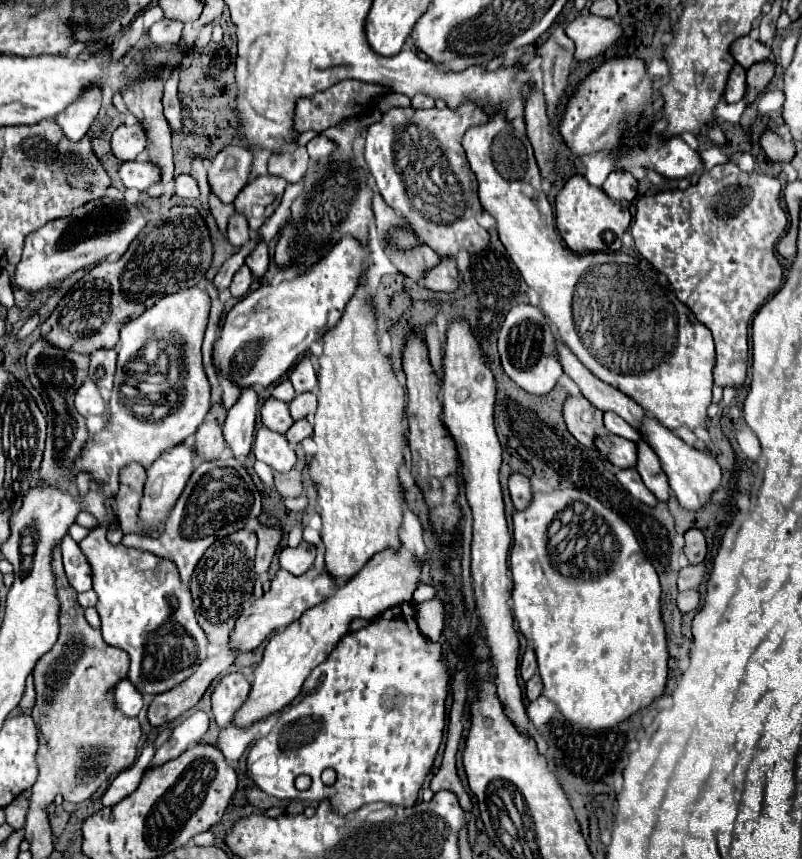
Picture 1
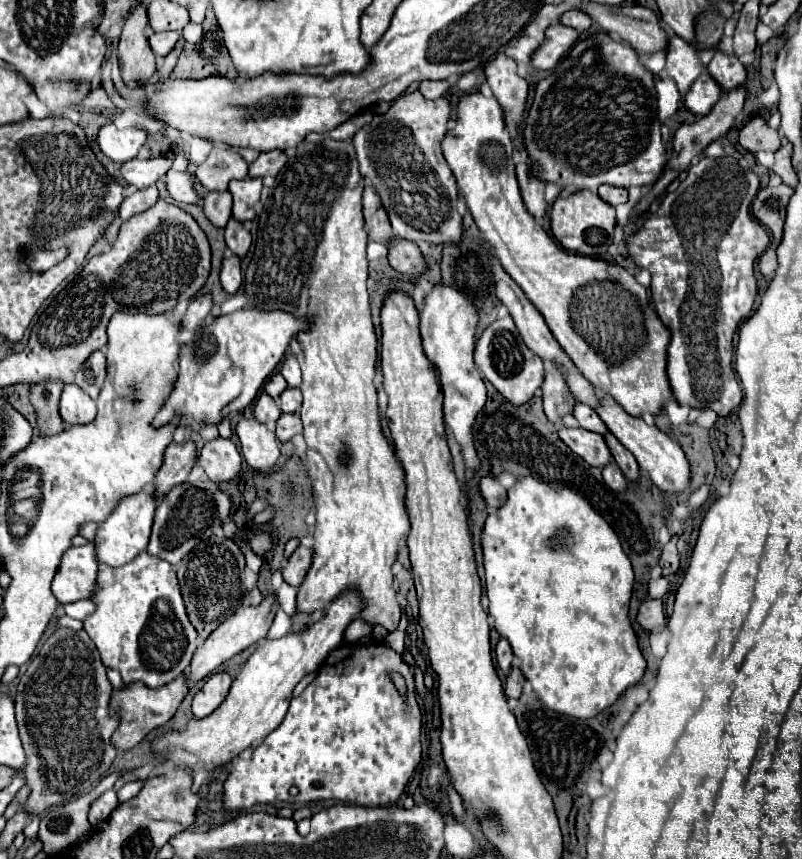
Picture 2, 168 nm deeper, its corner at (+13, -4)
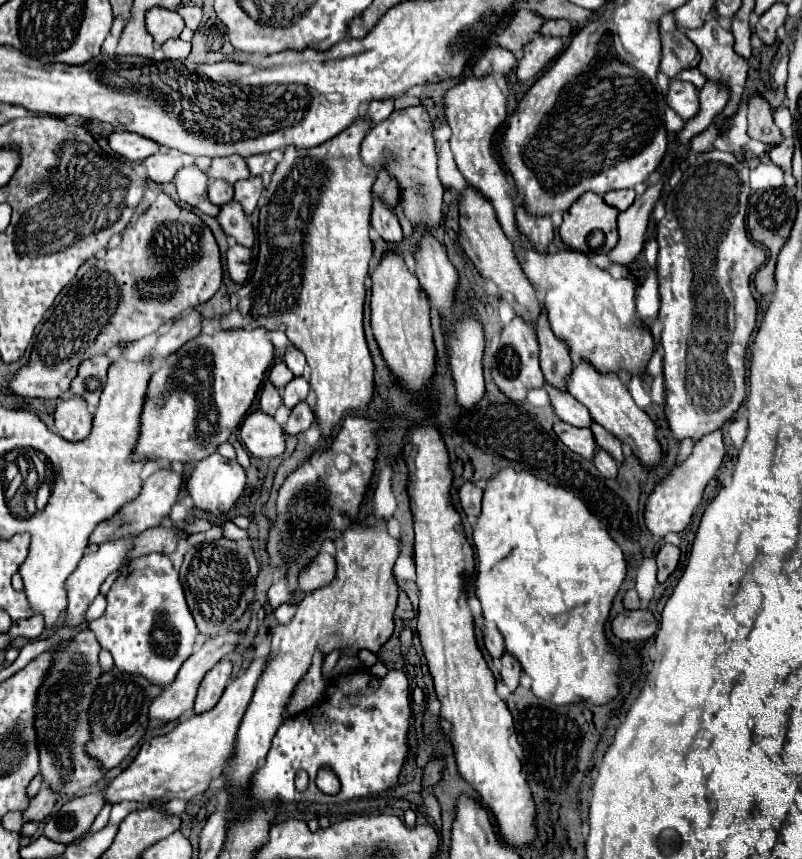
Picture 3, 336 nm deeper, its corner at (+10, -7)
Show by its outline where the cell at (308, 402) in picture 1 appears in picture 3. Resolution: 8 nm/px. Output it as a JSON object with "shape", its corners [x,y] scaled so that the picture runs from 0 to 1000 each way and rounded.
{"shape":[[[372,438],[367,442],[362,442],[354,454],[352,454],[352,468],[359,473],[359,475],[367,475],[367,470],[372,470],[374,466],[382,466],[384,463],[384,456],[387,456],[387,449],[384,449],[384,440],[382,438]]]}

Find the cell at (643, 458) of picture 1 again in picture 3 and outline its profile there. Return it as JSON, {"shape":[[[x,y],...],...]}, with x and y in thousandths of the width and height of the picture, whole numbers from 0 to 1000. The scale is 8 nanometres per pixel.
{"shape":[[[738,491],[736,501],[738,501],[741,512],[743,512],[743,517],[746,517],[748,522],[753,522],[756,526],[761,526],[761,529],[766,531],[766,536],[771,536],[771,538],[776,538],[776,536],[778,536],[773,512],[771,512],[763,503],[758,503],[756,498],[751,498],[751,496],[748,496],[748,494],[743,494],[743,491]]]}

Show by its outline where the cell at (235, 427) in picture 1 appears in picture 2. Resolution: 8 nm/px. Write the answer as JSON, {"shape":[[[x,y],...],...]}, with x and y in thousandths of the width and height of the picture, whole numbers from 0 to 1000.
{"shape":[[[271,509],[258,513],[248,525],[248,534],[263,560],[286,560],[300,548],[300,527],[291,511]]]}

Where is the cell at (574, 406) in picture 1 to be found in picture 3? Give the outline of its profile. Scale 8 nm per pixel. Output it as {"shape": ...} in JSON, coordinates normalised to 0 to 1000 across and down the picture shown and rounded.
{"shape":[[[676,359],[676,363],[673,363],[671,377],[668,377],[668,389],[671,389],[671,400],[673,400],[673,426],[676,426],[681,445],[693,447],[693,452],[706,454],[703,442],[713,428],[713,419],[711,419],[708,400],[691,391],[691,386],[683,377],[681,359]]]}

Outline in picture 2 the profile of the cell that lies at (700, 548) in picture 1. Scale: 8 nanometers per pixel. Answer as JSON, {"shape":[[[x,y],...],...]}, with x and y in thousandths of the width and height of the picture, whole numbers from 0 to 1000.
{"shape":[[[844,623],[837,625],[837,630],[827,637],[827,644],[824,644],[824,651],[822,651],[822,658],[827,660],[827,669],[839,669],[844,662],[847,662],[847,641],[844,641]]]}

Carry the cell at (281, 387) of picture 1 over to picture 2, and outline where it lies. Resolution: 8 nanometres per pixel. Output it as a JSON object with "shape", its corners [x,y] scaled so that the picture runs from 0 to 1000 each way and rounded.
{"shape":[[[343,434],[343,437],[333,444],[333,448],[330,448],[330,458],[333,458],[335,462],[340,462],[340,464],[345,464],[355,453],[358,453],[358,444],[350,439],[350,434]]]}

